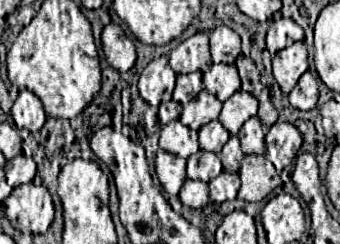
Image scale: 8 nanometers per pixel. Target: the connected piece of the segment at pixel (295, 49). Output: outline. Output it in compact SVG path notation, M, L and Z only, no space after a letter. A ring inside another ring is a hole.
M294 43L272 57L272 71L274 79L280 85L282 93L288 95L292 87L298 83L300 75L308 69L308 51L304 43Z

